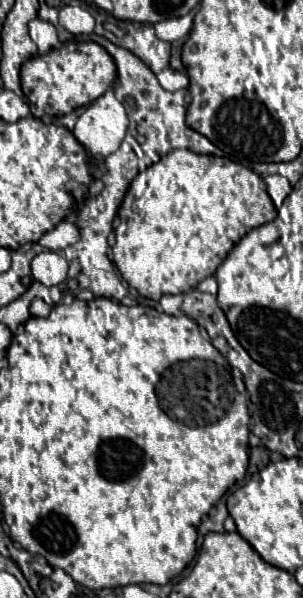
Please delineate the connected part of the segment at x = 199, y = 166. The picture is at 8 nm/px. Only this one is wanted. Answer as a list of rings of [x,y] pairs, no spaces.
[[[176,148],[172,152],[168,152],[166,156],[162,156],[156,164],[148,166],[146,170],[138,172],[136,178],[130,182],[128,190],[126,190],[126,198],[122,202],[122,214],[120,214],[120,226],[114,230],[114,246],[112,246],[112,254],[114,254],[114,264],[120,268],[122,272],[122,278],[128,282],[130,288],[138,290],[144,298],[150,298],[150,300],[160,300],[164,294],[184,294],[192,288],[196,288],[196,284],[200,280],[204,280],[206,276],[212,276],[216,272],[216,268],[222,264],[222,260],[226,258],[226,254],[230,252],[230,248],[252,228],[256,226],[262,226],[266,222],[272,222],[274,218],[278,216],[276,208],[274,208],[274,202],[272,198],[268,196],[266,192],[266,184],[264,180],[254,174],[250,168],[242,166],[242,164],[236,164],[228,158],[218,158],[218,156],[208,156],[208,154],[194,154],[192,150],[186,150],[186,148]]]

